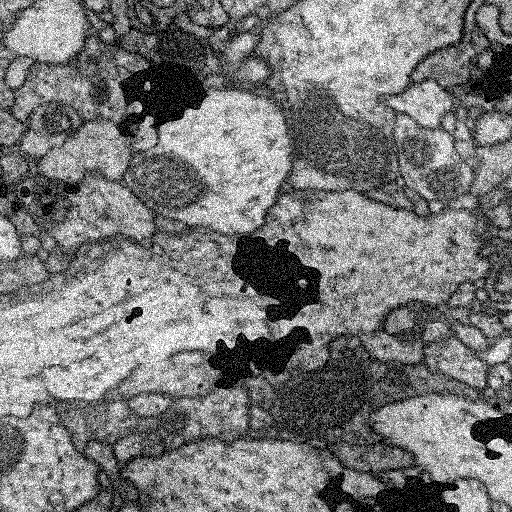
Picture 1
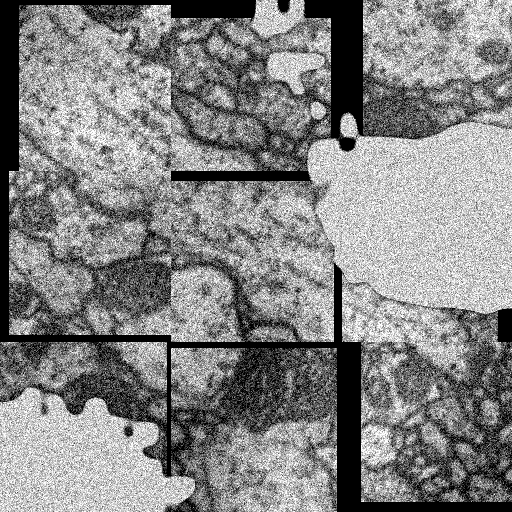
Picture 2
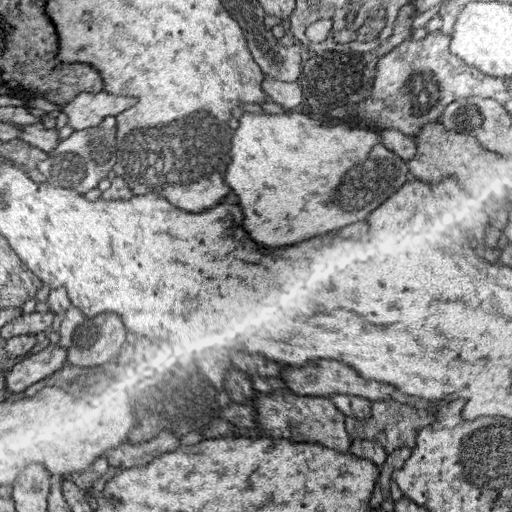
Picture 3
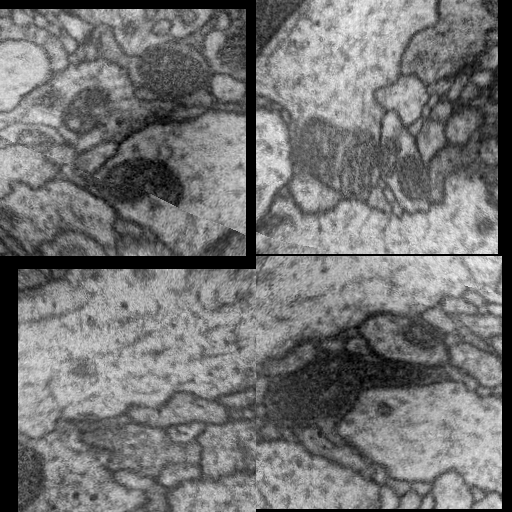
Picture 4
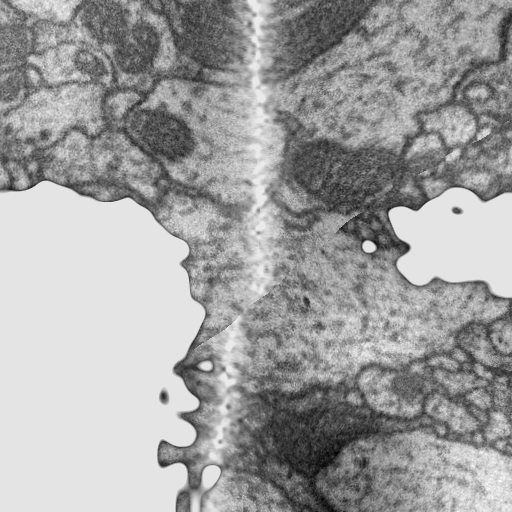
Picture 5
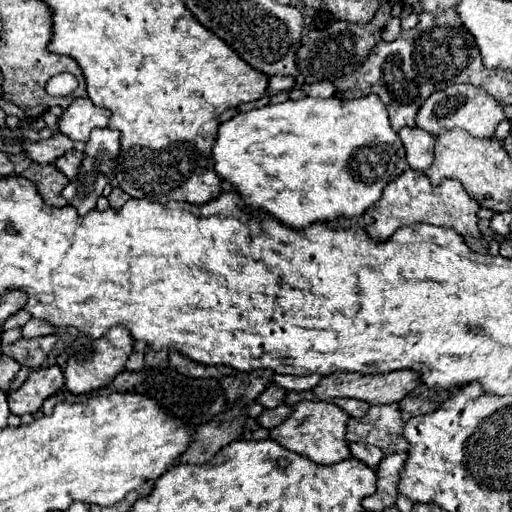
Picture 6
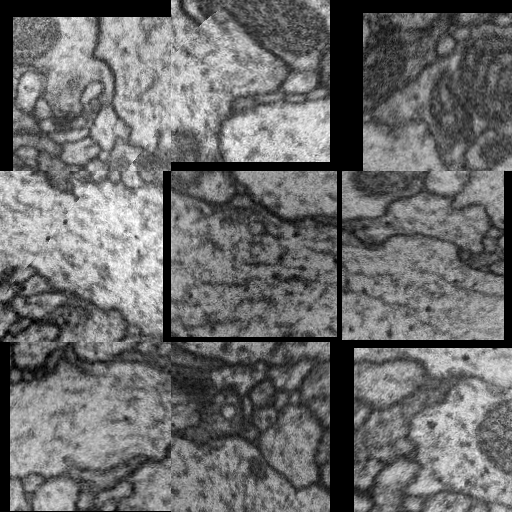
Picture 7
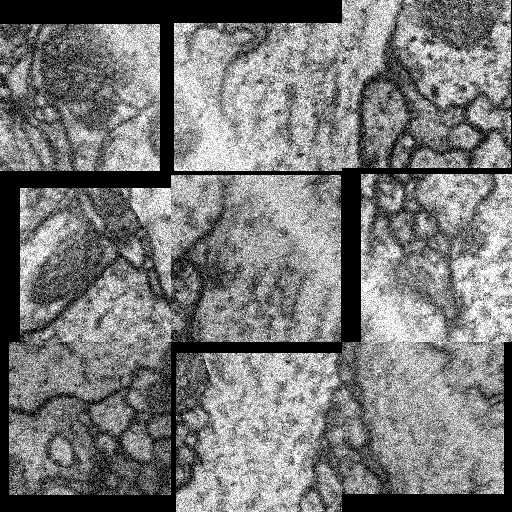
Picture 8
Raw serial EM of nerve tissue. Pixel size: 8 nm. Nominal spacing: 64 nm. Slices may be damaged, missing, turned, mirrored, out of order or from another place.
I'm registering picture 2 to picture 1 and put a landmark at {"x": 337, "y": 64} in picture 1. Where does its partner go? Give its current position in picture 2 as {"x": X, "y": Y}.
{"x": 264, "y": 474}

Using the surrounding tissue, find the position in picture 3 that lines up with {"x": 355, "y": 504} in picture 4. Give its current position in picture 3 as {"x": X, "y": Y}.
{"x": 127, "y": 501}

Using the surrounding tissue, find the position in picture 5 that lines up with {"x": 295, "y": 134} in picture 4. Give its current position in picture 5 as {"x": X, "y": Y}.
{"x": 297, "y": 144}

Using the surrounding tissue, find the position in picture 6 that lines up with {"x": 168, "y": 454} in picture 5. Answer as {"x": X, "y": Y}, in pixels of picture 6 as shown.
{"x": 328, "y": 447}

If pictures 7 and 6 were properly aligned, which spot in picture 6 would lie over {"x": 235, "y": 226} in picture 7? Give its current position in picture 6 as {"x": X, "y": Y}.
{"x": 226, "y": 222}

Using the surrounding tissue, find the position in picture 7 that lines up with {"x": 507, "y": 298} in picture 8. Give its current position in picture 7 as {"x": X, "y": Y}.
{"x": 218, "y": 492}

